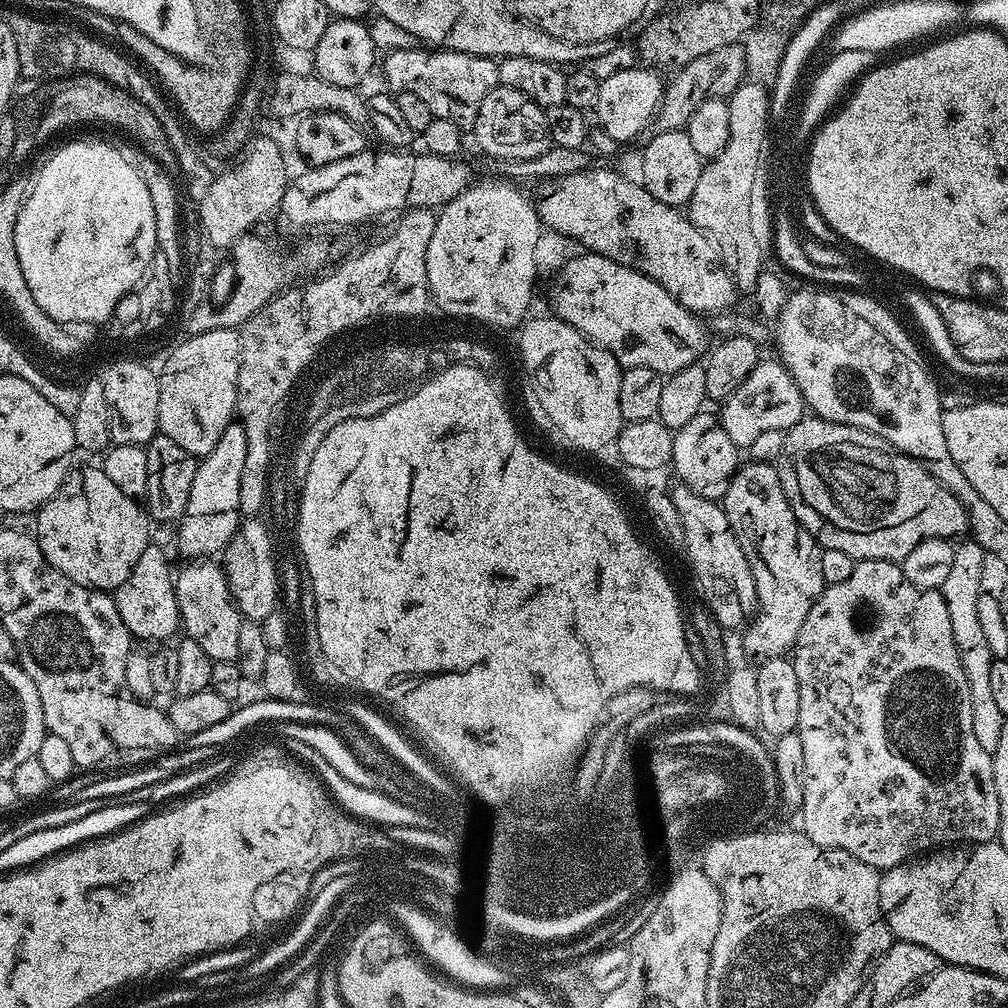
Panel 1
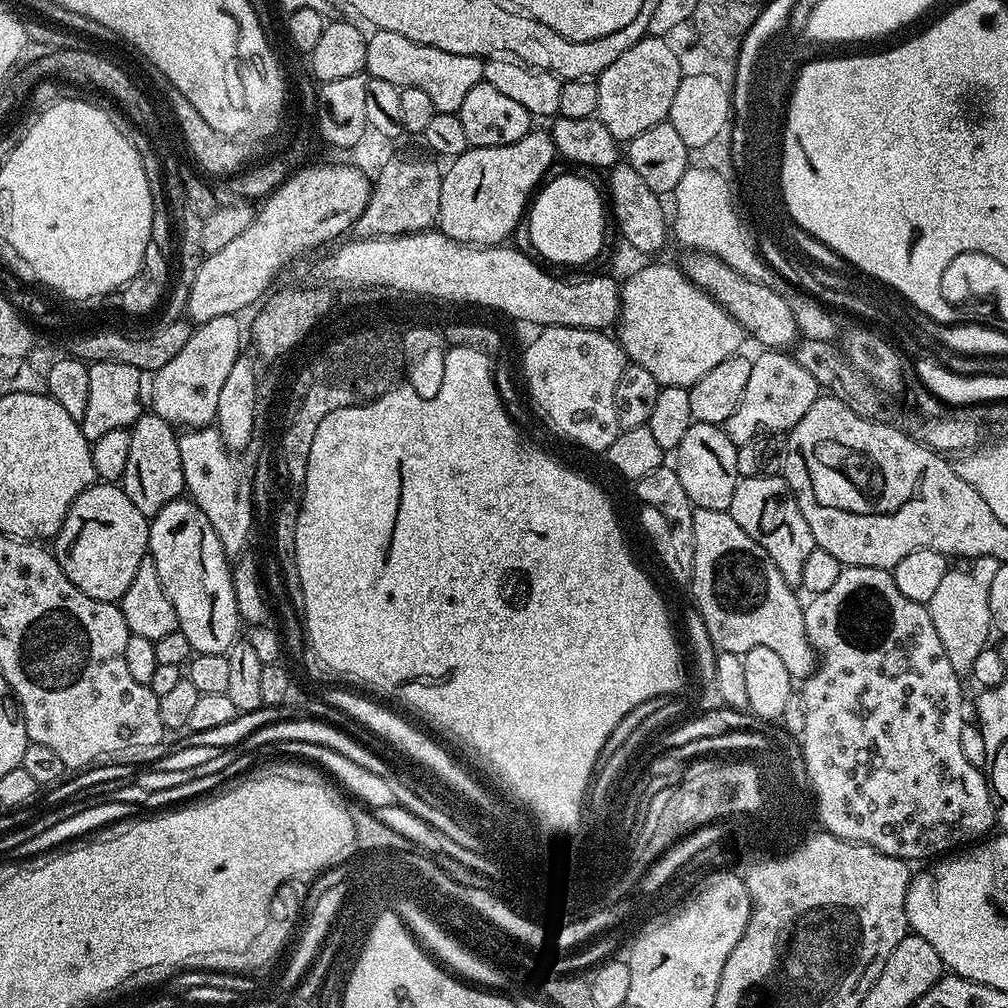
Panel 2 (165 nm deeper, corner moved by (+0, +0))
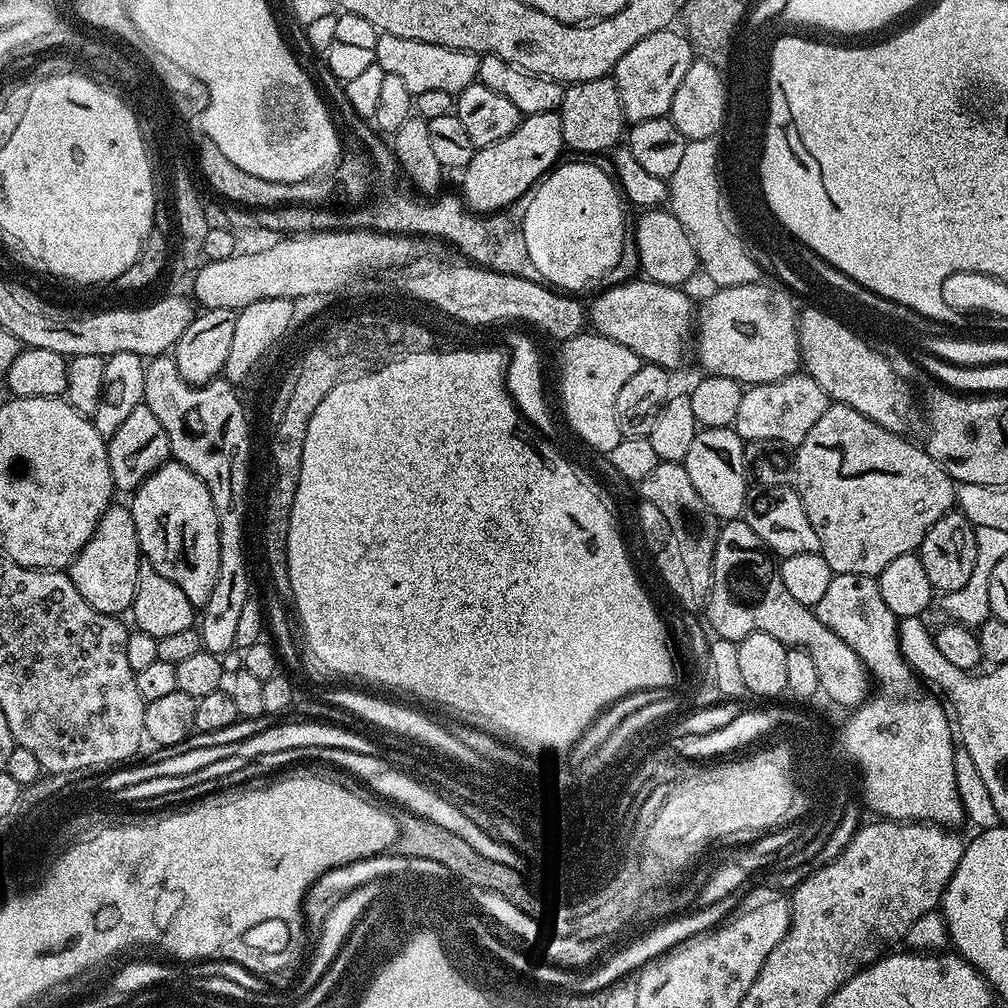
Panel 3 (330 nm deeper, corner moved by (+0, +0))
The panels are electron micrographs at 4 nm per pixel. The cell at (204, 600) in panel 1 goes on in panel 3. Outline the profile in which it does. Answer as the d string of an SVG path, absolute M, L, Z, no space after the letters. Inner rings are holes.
M175 462L163 464L146 482L130 496L130 507L134 526L138 530L138 542L143 559L162 574L162 578L170 578L174 586L179 586L182 594L190 598L193 608L203 609L205 602L214 594L214 582L218 578L220 569L220 522L214 510L214 502L210 490L186 466Z

